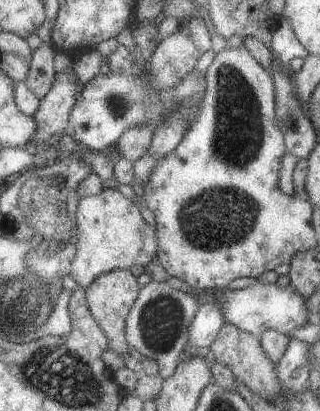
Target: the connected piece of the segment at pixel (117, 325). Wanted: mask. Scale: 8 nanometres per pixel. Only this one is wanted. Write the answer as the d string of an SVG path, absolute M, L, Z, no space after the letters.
M120 269L98 275L85 290L86 306L92 318L98 323L100 330L106 336L108 350L123 356L126 362L130 356L128 355L129 346L126 344L126 338L124 338L125 322L130 312L130 307L134 300L136 300L138 291L136 277L128 269Z

